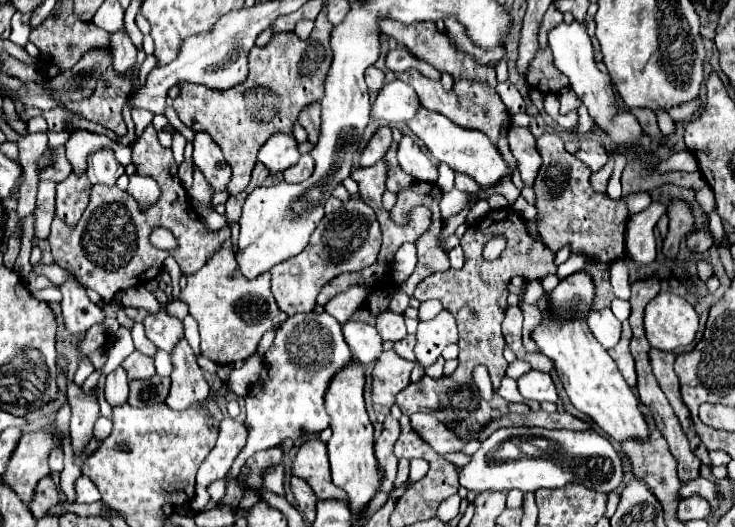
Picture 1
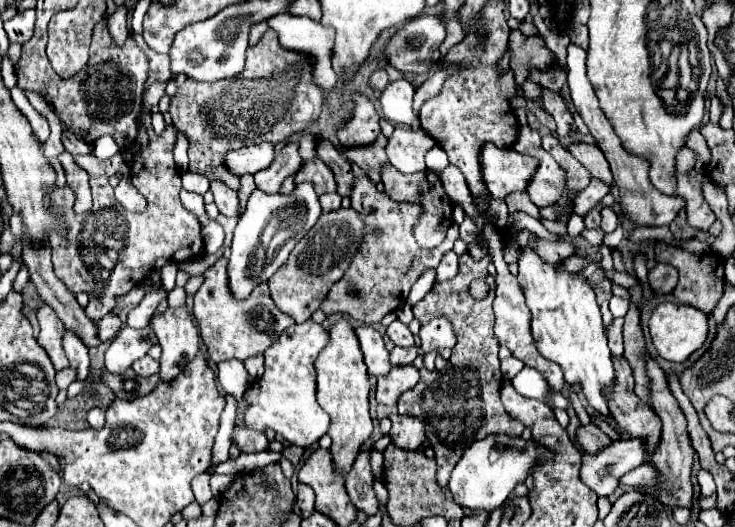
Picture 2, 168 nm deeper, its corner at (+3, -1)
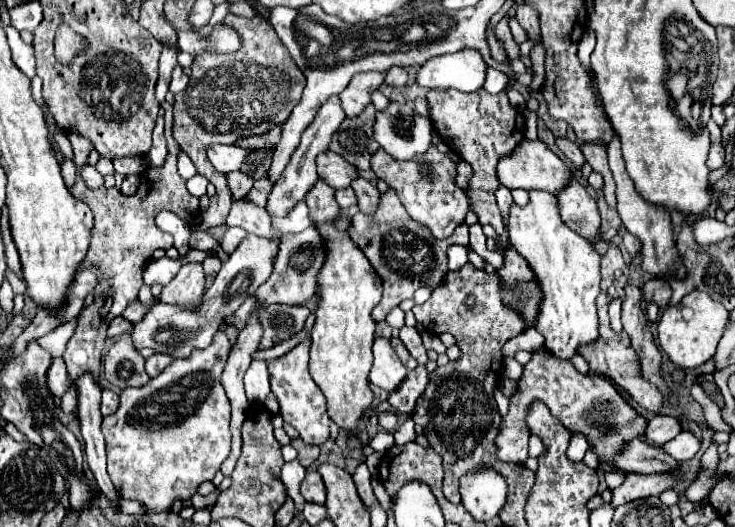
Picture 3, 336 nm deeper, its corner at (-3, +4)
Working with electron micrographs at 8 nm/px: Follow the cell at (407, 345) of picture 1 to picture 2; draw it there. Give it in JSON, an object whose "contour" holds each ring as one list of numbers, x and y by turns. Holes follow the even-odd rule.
{"contour":[[395,346,395,348,391,350,391,364,395,364,395,366,413,364,415,358,417,358,417,346,409,346,409,348]]}

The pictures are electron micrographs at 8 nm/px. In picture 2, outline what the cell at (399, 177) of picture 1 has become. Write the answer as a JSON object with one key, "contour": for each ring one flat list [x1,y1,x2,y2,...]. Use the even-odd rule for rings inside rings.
{"contour":[[381,134,375,144,369,144,367,148,351,148,347,150,347,158,355,162,373,182,381,182,381,166,387,164,387,154,385,154,387,138]]}

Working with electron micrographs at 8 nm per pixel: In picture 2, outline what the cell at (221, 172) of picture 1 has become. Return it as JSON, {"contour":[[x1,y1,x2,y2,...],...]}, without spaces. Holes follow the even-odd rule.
{"contour":[[211,180,211,192,215,196,215,204,221,214,235,216,239,212,239,200,237,192,231,190,227,184,221,184,219,180]]}

